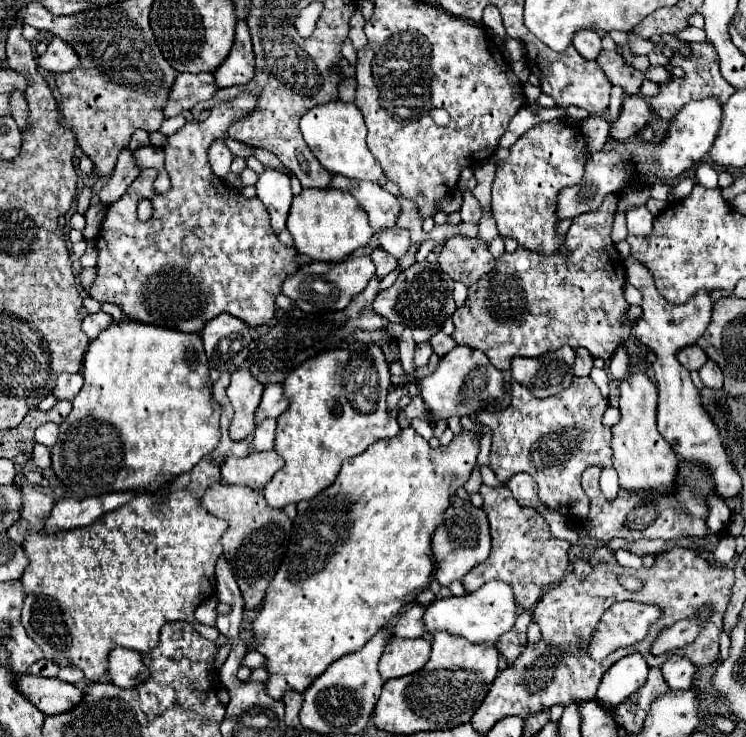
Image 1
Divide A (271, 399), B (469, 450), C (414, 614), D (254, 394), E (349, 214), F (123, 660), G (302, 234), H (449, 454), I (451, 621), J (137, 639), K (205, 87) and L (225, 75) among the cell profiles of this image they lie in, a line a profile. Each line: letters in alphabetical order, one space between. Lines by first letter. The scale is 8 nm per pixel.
A
B H
C
D
E G
F
I
J
K
L

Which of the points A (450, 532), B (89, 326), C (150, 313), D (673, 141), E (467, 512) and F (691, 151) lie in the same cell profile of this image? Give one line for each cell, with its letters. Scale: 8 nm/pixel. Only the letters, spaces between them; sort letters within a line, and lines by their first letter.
A E
B
C
D F

